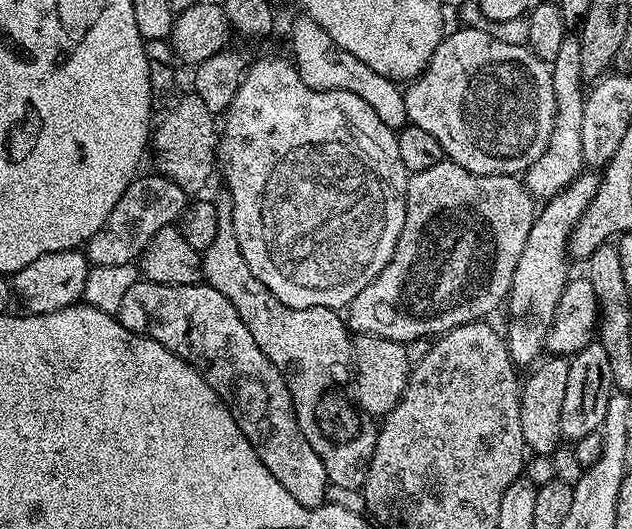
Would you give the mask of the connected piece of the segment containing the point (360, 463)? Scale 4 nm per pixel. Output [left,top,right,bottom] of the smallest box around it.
[201,203,378,490]

